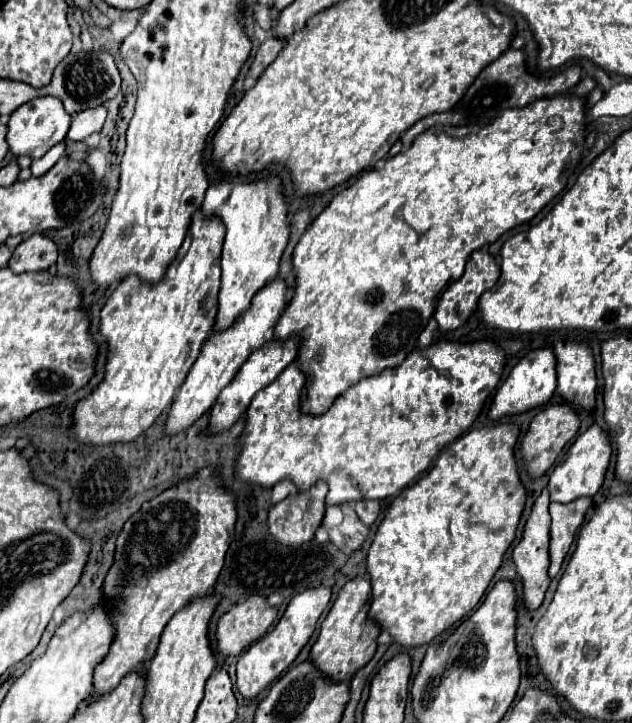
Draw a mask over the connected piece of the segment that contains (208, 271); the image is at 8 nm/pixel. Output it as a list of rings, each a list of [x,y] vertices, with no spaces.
[[[198,208],[192,214],[192,224],[180,246],[176,258],[168,266],[162,282],[148,284],[138,280],[138,276],[126,276],[110,294],[108,302],[102,308],[100,332],[108,338],[108,364],[106,376],[102,384],[94,390],[94,394],[86,396],[78,402],[74,412],[72,430],[76,438],[84,444],[114,444],[114,442],[132,442],[146,428],[154,424],[154,420],[162,414],[164,408],[172,404],[176,388],[184,382],[190,372],[204,340],[208,338],[214,318],[218,312],[218,286],[220,286],[220,266],[218,258],[222,256],[222,222],[214,222],[214,218],[202,218],[202,210]]]

